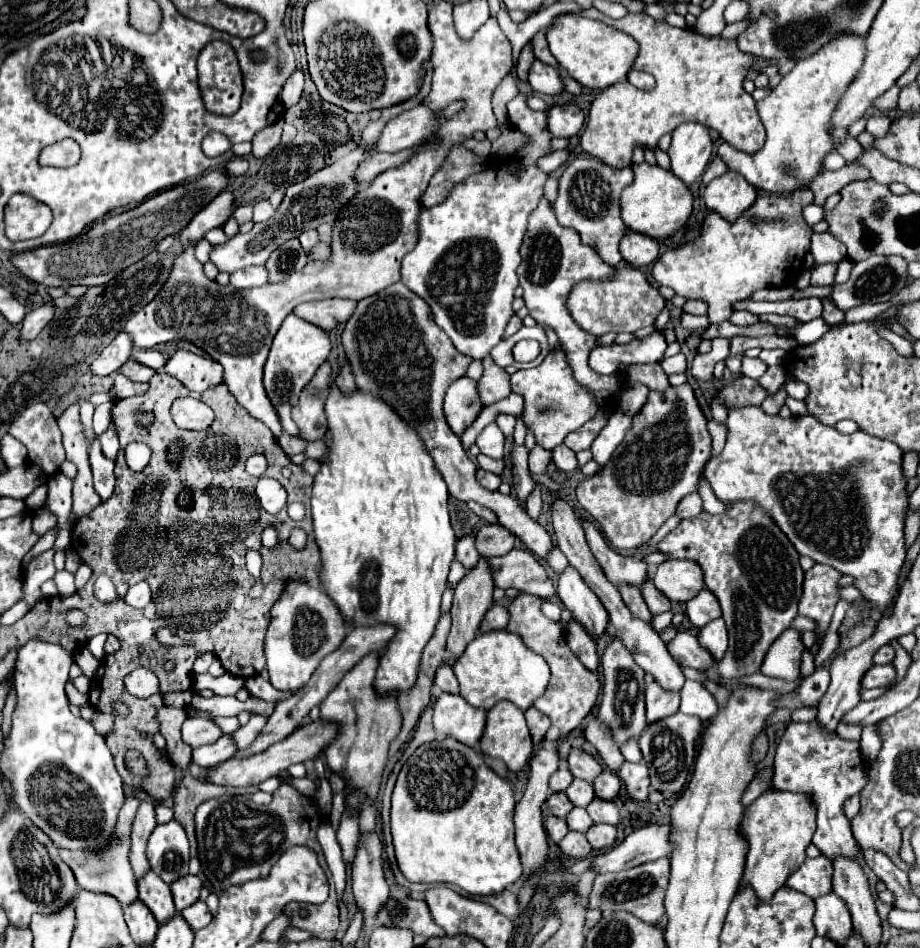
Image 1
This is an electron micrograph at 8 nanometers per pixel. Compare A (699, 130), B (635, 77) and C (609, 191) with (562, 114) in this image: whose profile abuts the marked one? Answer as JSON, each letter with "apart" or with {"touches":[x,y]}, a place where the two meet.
{"A":"apart","B":"apart","C":"apart"}

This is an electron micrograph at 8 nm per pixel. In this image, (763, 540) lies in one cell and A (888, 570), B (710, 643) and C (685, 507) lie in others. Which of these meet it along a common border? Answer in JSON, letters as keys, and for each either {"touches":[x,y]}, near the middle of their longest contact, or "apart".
{"A":{"touches":[771,520]},"B":{"touches":[728,638]},"C":{"touches":[694,516]}}

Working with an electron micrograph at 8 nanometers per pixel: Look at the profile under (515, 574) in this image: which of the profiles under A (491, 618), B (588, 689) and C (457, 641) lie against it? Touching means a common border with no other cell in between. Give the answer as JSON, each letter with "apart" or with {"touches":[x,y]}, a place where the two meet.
{"A":"apart","B":{"touches":[534,595]},"C":{"touches":[491,572]}}

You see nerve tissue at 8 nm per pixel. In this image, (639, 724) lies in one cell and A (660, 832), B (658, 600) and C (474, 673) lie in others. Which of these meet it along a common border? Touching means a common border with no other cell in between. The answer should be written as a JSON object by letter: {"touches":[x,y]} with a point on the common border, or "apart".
{"A":"apart","B":"apart","C":"apart"}

